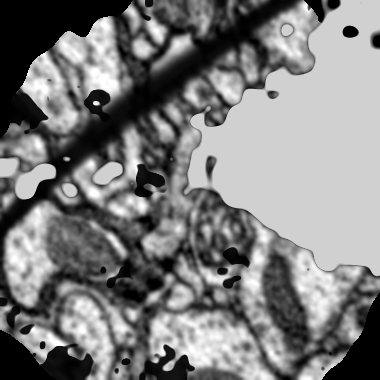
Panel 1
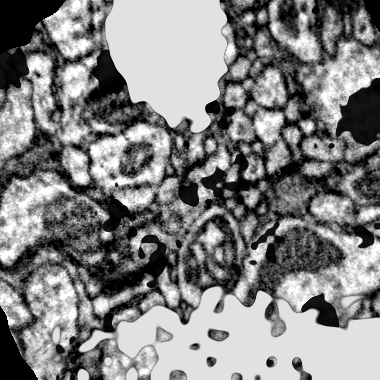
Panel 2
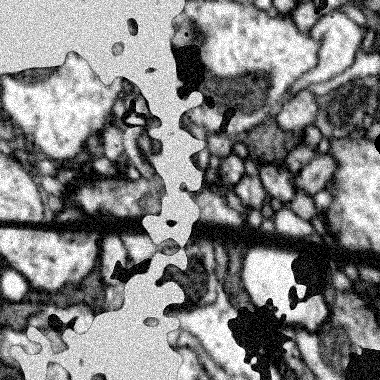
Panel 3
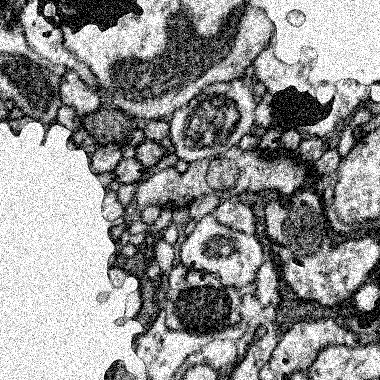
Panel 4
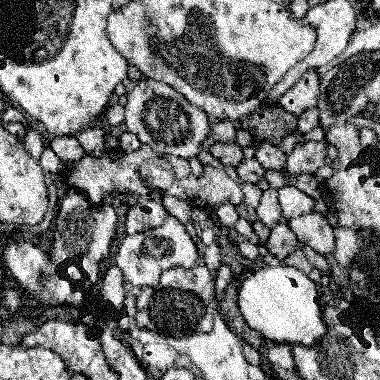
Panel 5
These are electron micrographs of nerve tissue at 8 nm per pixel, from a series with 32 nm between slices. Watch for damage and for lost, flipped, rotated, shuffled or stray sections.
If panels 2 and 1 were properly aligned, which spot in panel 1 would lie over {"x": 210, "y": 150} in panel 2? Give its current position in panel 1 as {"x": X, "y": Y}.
{"x": 177, "y": 123}

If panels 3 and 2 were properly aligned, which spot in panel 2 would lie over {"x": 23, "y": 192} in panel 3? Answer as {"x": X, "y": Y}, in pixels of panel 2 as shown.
{"x": 62, "y": 299}

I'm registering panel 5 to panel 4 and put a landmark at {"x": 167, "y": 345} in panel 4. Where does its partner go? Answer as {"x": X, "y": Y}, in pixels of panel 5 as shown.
{"x": 212, "y": 345}

